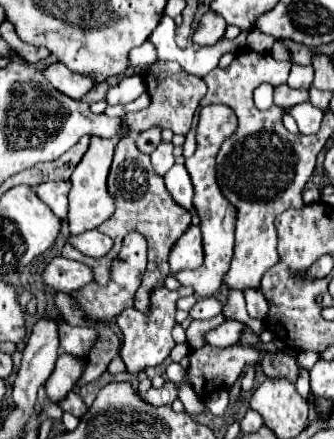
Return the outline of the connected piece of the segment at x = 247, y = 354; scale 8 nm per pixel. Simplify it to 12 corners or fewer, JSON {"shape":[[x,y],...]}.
{"shape":[[205,345],[189,353],[187,375],[193,391],[229,387],[243,367],[261,362],[243,345],[217,349]]}

